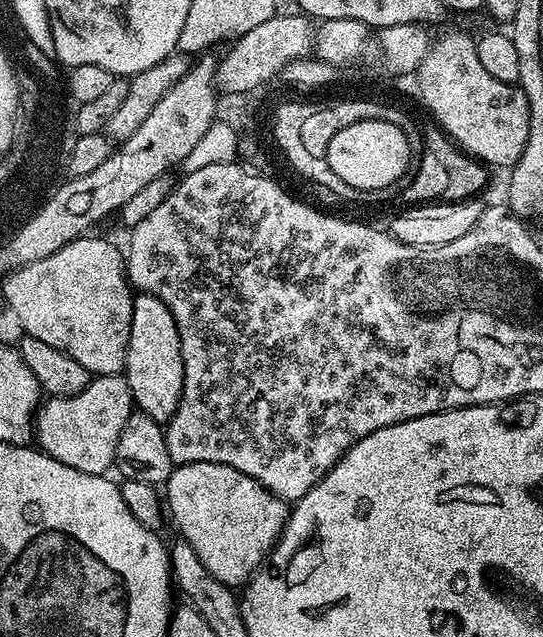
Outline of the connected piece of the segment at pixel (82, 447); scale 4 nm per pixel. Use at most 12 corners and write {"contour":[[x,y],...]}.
{"contour":[[122,373],[48,397],[38,449],[106,475],[132,409]]}

